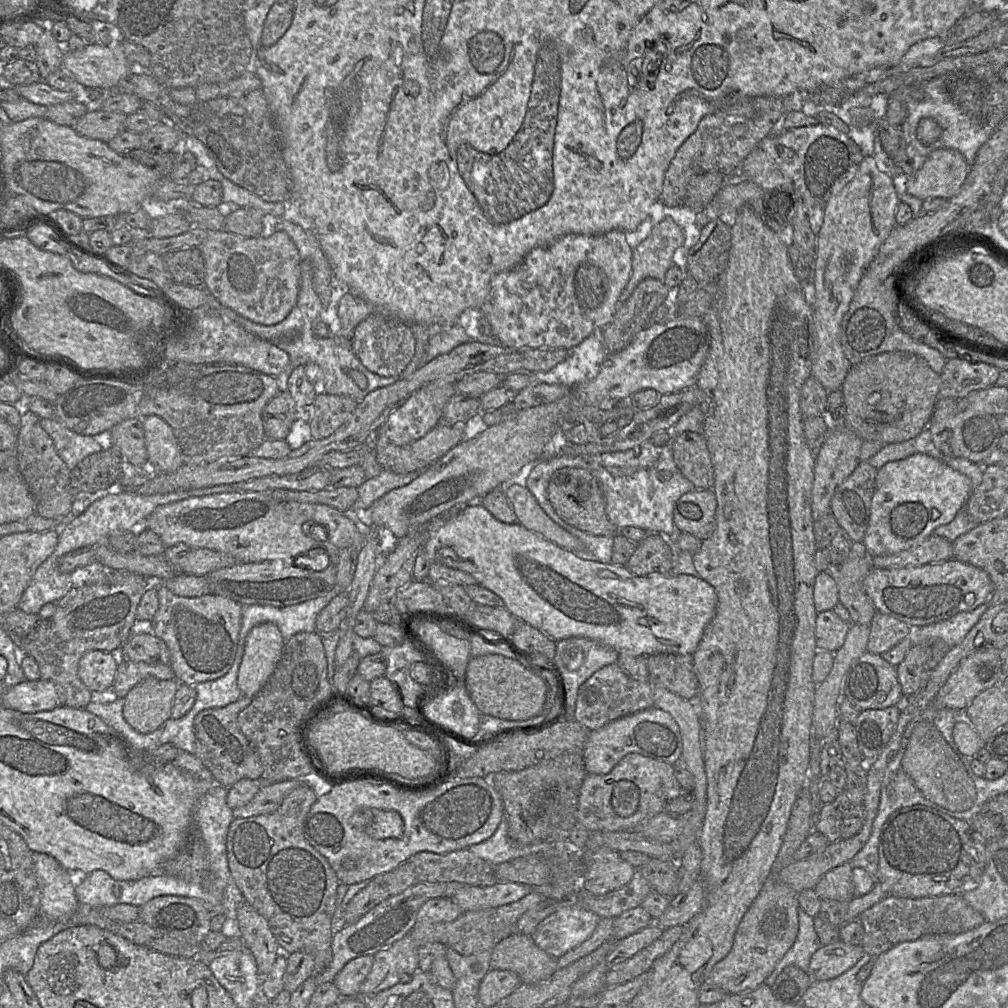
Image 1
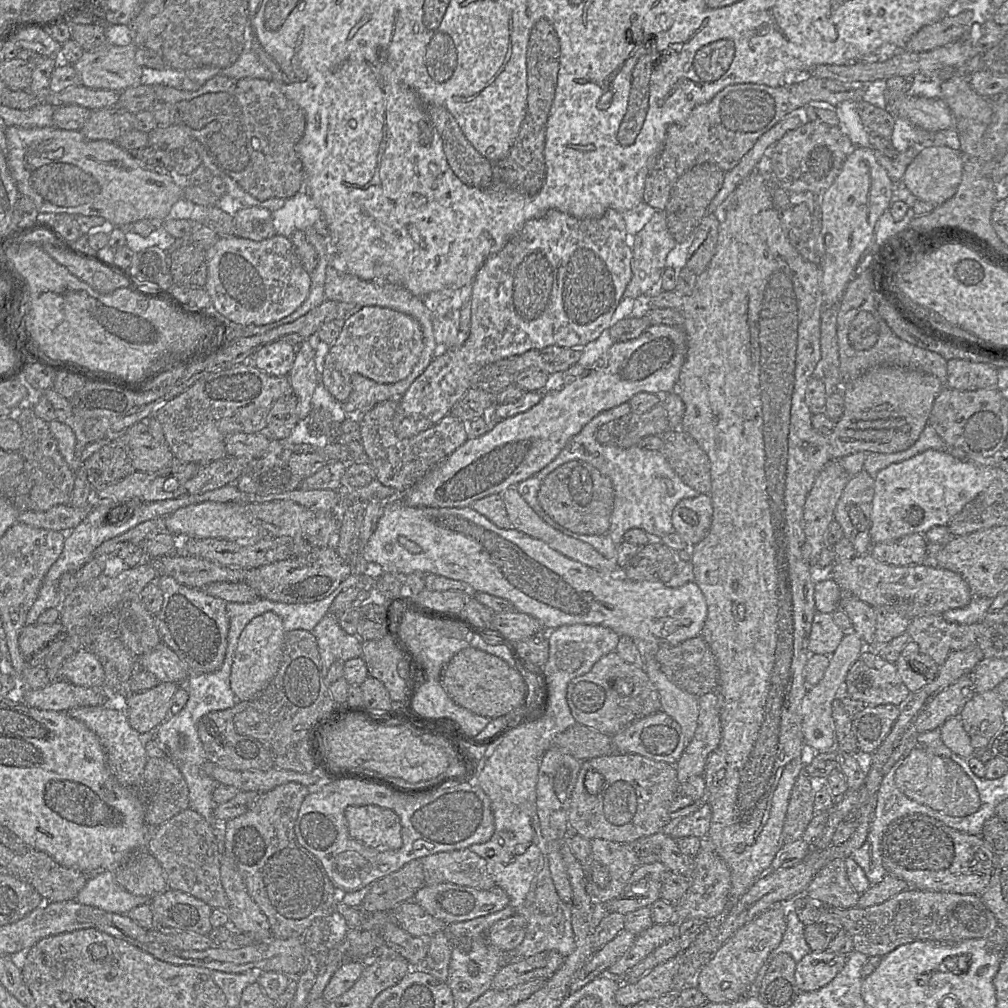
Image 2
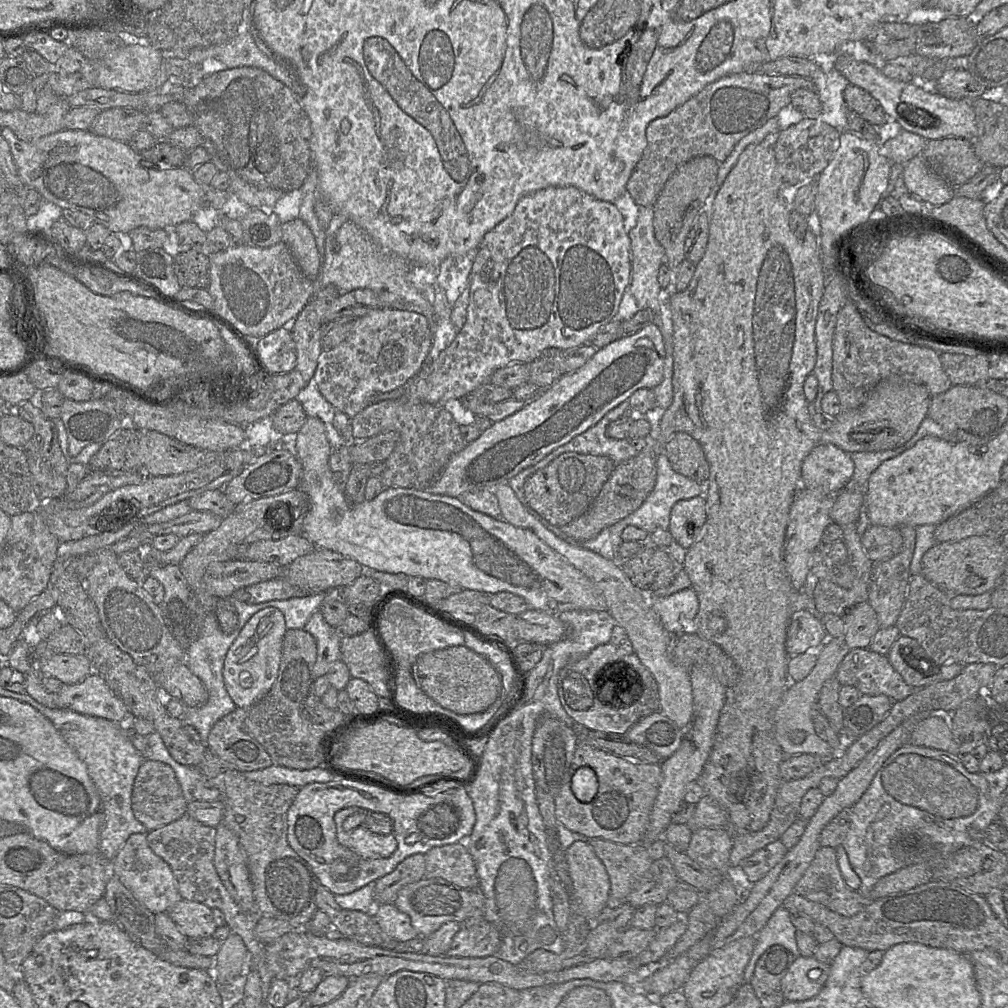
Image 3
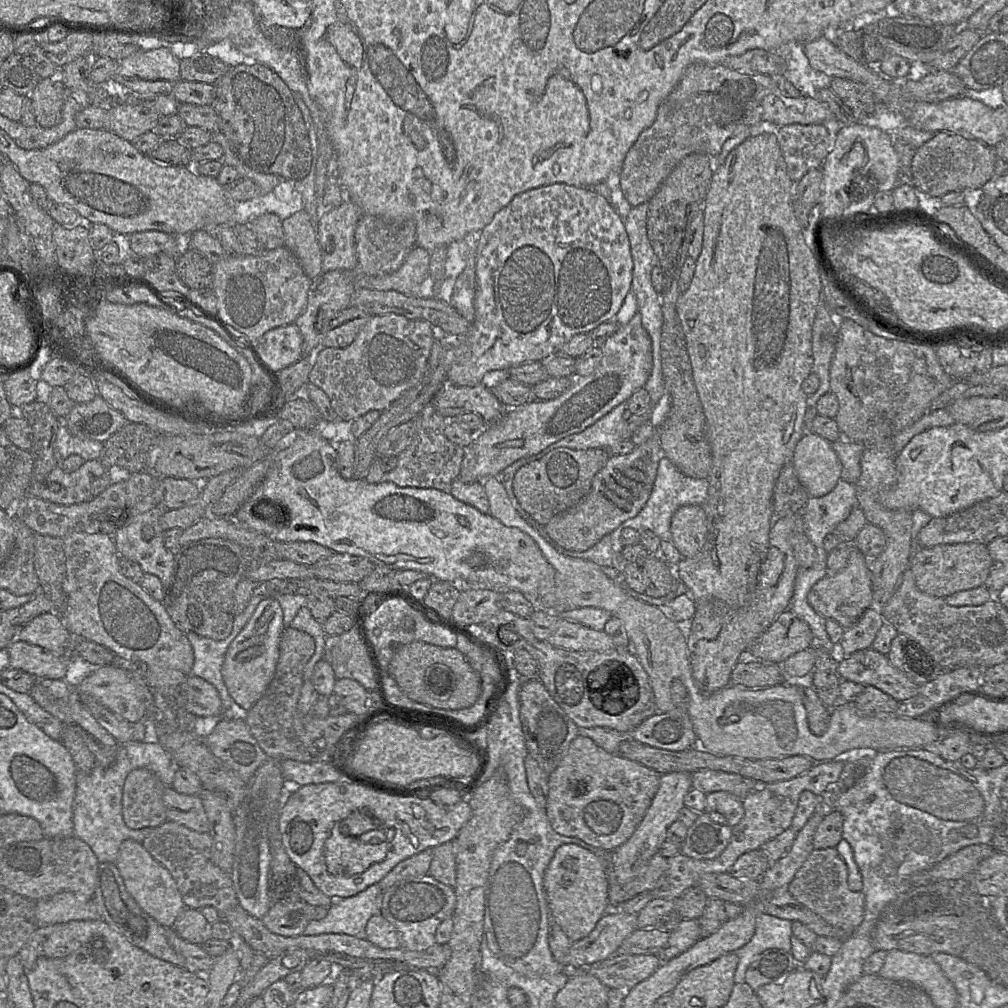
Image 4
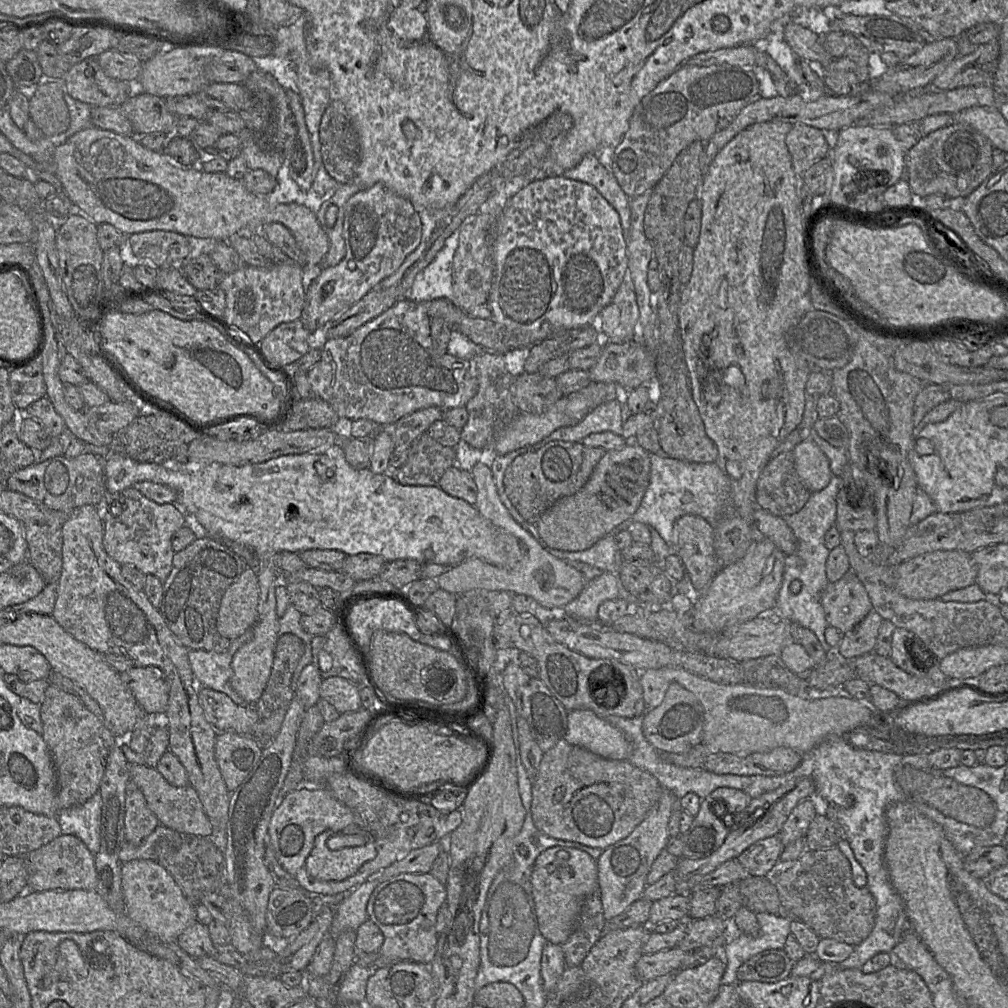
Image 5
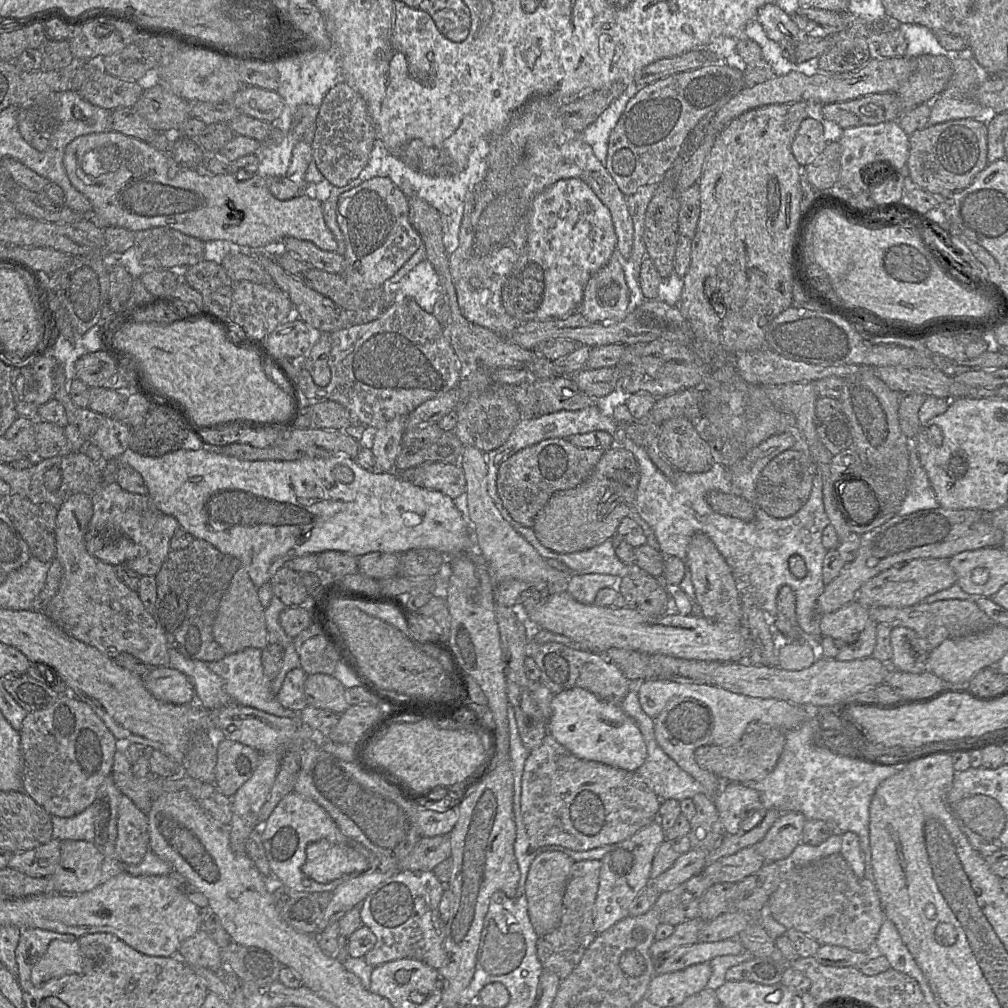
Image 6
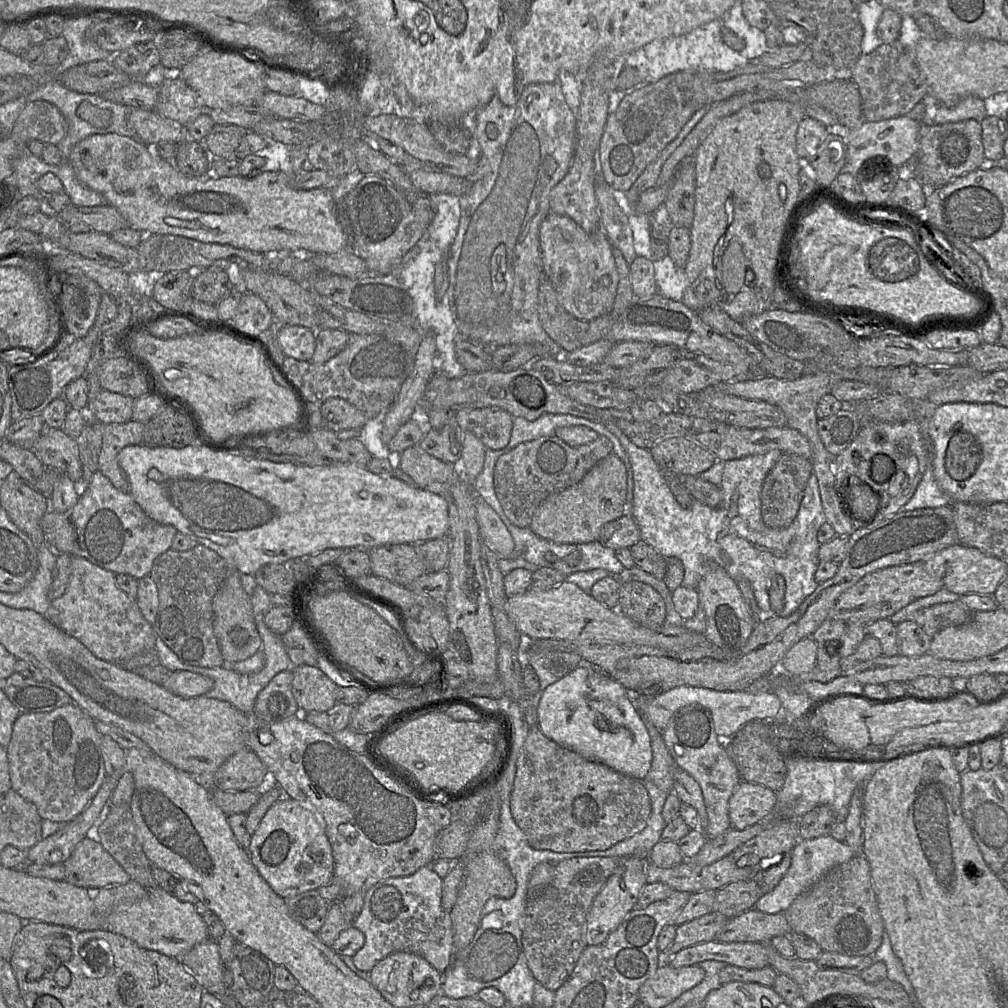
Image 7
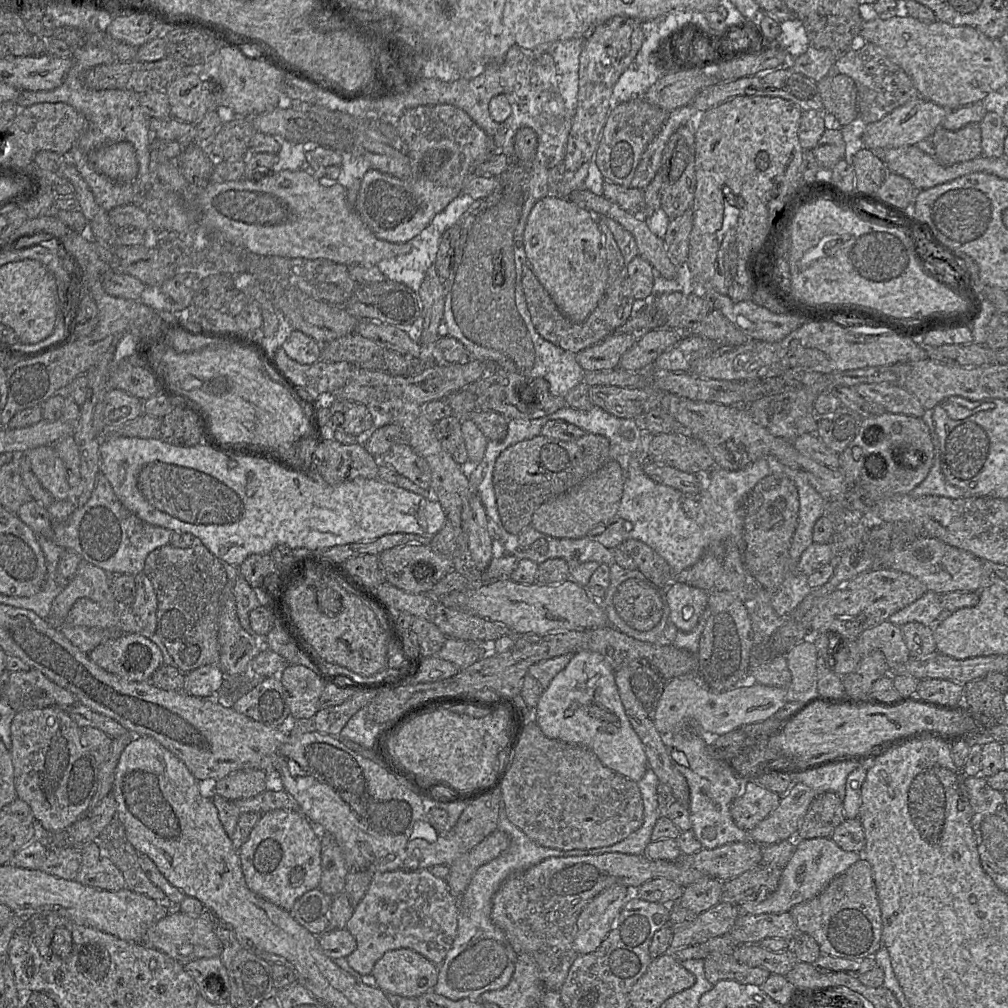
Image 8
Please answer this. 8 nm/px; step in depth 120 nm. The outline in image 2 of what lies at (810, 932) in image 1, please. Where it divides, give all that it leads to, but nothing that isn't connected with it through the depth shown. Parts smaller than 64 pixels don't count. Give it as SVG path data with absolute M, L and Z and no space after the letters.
M786 904L786 930L781 943L769 954L763 966L760 968L748 995L756 995L758 997L762 980L771 962L778 954L790 954L795 962L798 963L805 955L811 952L804 937L804 928L805 925L799 920L796 912L789 904Z

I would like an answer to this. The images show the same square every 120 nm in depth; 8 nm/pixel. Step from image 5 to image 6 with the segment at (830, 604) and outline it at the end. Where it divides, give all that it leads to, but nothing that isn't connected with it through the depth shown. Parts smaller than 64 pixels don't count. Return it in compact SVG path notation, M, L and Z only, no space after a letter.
M853 600L834 612L820 616L819 626L821 635L832 637L836 647L841 649L857 640L870 620L869 608Z

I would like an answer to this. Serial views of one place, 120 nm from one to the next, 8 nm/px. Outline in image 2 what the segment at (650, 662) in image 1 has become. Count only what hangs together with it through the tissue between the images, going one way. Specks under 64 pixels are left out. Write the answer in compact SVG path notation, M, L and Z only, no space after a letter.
M701 635L688 639L676 646L663 646L655 649L654 657L660 670L680 689L701 696L717 691L719 671L715 657Z

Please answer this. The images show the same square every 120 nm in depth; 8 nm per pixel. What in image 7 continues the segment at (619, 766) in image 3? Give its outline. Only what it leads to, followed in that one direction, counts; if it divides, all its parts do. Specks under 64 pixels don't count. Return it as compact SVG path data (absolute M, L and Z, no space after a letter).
M538 725L530 727L517 759L510 811L529 845L558 853L607 850L642 831L651 813L648 792L641 780L590 761L547 738Z

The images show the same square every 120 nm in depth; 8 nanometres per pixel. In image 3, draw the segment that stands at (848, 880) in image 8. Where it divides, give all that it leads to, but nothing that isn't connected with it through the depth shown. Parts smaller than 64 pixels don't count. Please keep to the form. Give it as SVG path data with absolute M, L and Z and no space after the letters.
M831 847L818 849L811 864L795 885L794 892L845 917L854 916L867 903L858 890L852 890L846 885L838 866L836 848Z

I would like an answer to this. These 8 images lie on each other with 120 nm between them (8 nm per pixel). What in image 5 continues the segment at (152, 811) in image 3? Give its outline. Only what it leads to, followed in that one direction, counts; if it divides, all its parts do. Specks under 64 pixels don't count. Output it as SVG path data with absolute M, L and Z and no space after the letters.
M129 780L125 796L125 840L134 846L141 845L159 825L160 822L149 809L143 793Z

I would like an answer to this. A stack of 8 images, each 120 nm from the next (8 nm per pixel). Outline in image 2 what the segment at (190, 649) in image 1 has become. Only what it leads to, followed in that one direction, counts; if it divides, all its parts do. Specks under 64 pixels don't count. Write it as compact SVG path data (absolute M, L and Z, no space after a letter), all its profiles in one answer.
M170 576L157 578L163 593L163 605L156 618L161 642L173 650L187 665L189 673L212 673L219 670L227 650L229 618L227 602L210 596L204 589L190 588Z

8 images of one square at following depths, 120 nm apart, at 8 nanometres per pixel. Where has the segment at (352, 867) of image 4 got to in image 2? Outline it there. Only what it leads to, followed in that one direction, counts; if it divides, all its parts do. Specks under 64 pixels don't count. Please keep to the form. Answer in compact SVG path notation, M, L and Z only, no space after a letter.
M353 805L345 809L349 835L376 849L402 846L401 821L392 810L376 805Z

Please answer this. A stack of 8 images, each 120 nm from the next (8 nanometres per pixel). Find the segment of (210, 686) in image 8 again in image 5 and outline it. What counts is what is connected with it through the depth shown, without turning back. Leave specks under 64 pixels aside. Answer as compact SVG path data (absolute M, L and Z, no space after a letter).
M133 667L120 673L138 704L148 714L164 714L168 706L168 685L158 667Z

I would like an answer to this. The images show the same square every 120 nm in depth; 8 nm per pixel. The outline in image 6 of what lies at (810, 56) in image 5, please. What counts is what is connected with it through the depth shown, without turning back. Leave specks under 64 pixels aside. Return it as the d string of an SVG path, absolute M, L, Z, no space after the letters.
M775 3L759 8L755 19L762 25L767 37L775 42L796 44L805 35L791 17Z

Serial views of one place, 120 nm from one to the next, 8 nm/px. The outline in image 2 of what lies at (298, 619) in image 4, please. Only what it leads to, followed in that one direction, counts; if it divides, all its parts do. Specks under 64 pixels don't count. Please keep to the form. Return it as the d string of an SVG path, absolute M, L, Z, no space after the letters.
M327 613L310 632L317 640L323 677L335 661L361 656L362 640L345 632L334 614Z

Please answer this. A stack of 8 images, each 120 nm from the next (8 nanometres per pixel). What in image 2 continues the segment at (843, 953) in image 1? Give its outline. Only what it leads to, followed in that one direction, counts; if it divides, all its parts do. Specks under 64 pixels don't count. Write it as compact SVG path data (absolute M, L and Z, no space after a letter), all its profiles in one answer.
M828 950L811 951L797 964L795 982L802 992L816 991L830 983L843 969L847 955L837 954Z

